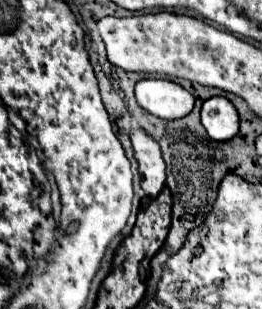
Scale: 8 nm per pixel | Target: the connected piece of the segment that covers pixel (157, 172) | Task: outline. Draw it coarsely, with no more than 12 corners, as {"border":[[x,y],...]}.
{"border":[[143,128],[131,130],[141,188],[157,196],[165,186],[159,144]]}

